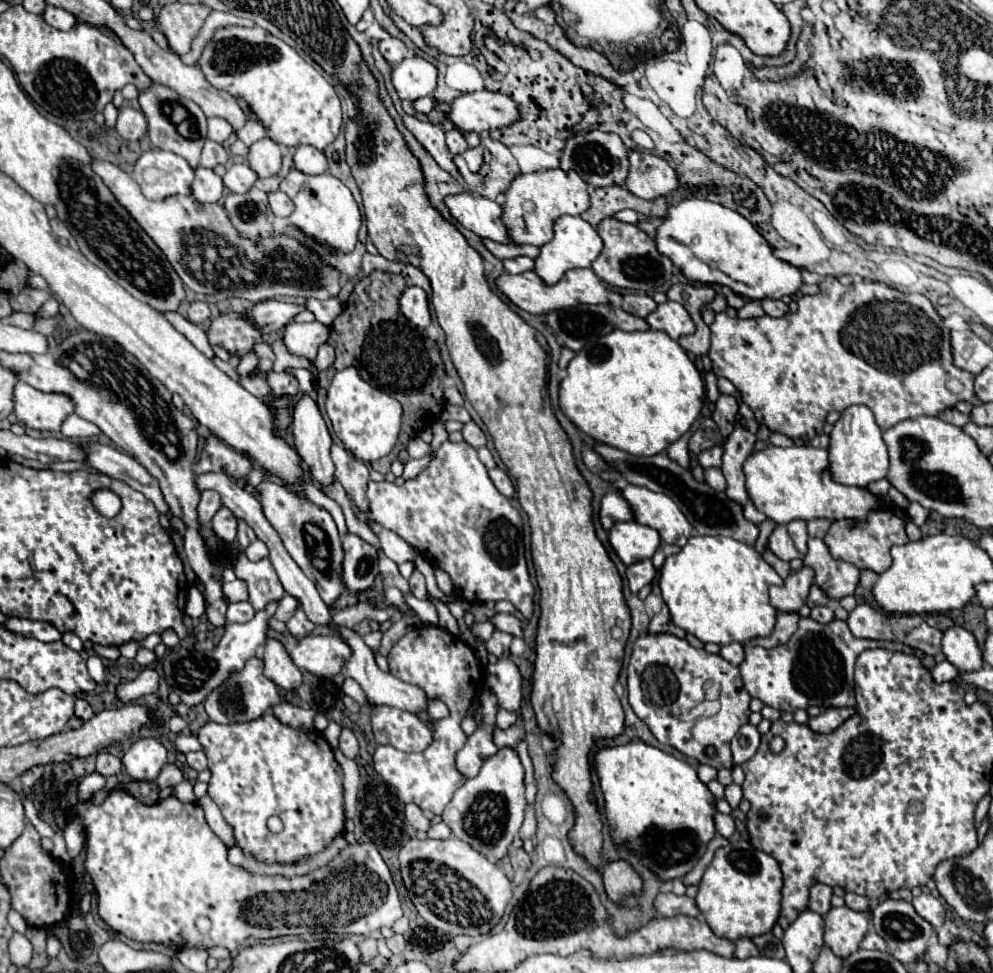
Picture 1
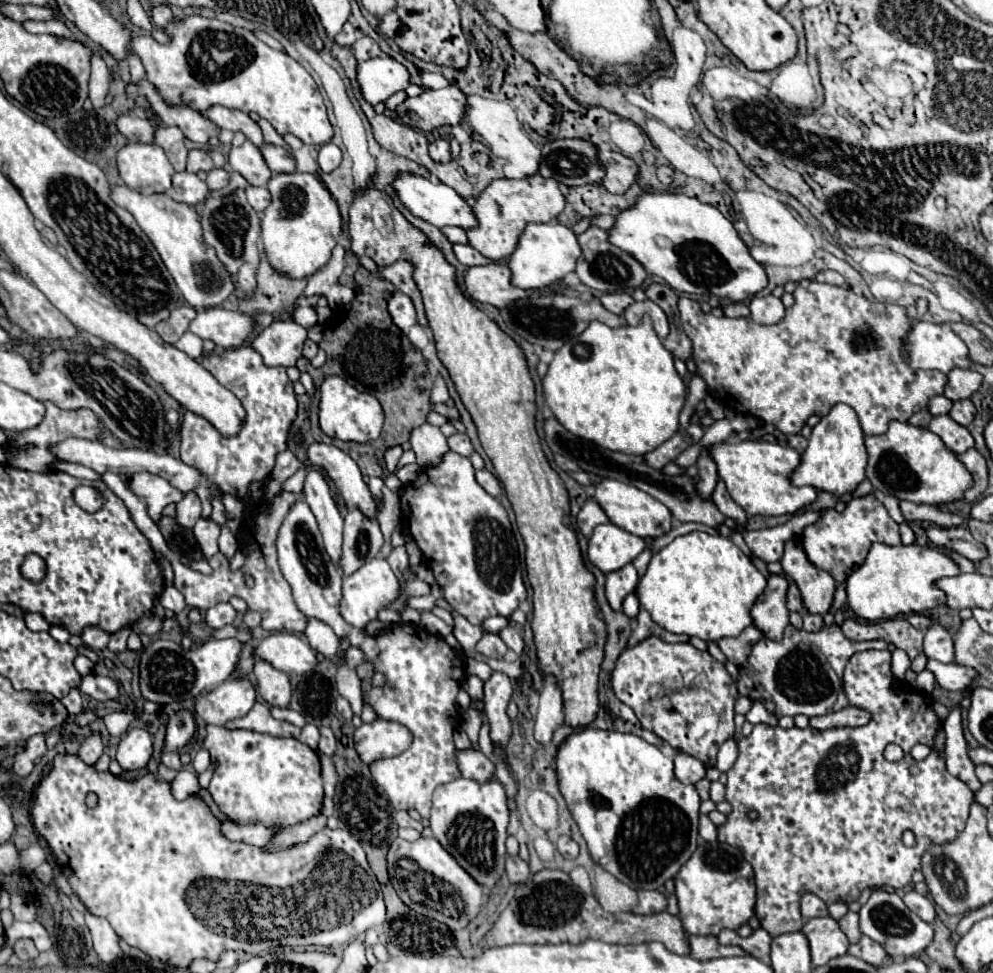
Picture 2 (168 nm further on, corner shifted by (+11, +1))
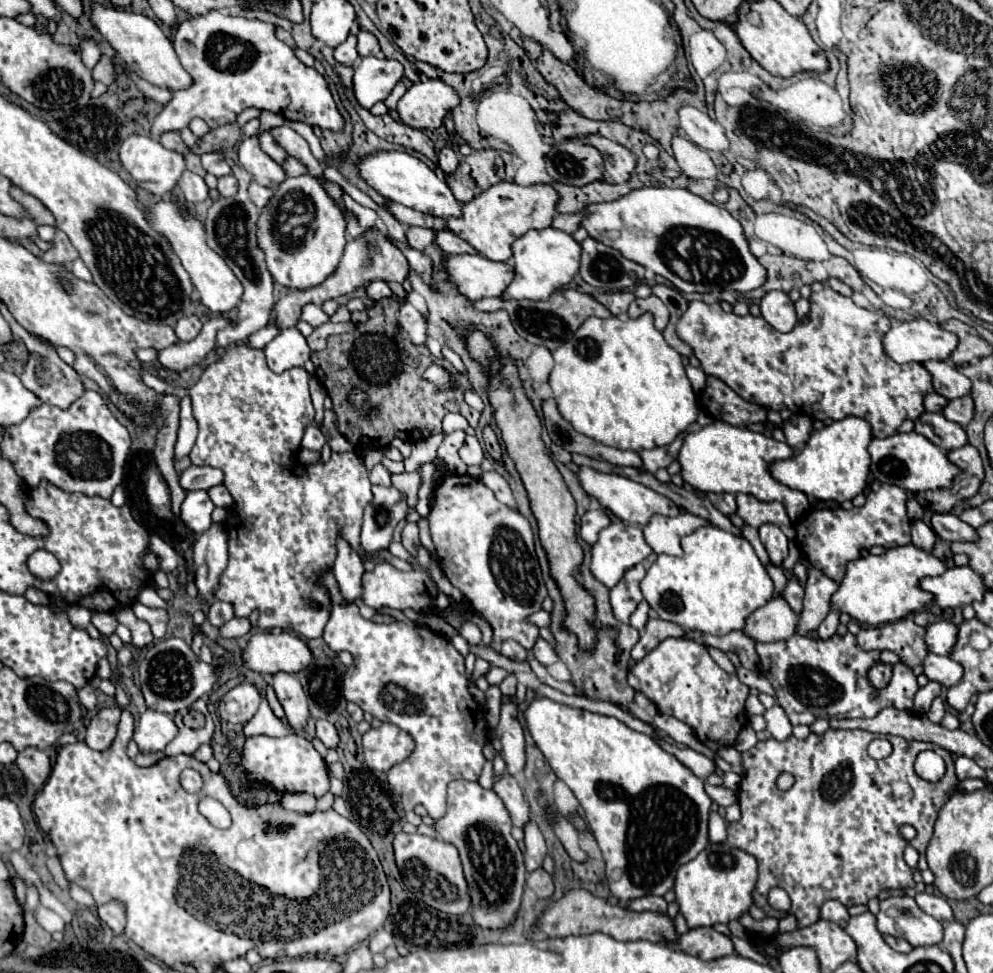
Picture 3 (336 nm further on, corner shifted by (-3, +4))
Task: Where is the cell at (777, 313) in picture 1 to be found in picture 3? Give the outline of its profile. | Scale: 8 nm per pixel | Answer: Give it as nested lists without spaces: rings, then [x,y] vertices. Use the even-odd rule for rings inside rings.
[[[767,292],[761,298],[761,316],[779,332],[791,332],[797,324],[795,306],[785,292]]]

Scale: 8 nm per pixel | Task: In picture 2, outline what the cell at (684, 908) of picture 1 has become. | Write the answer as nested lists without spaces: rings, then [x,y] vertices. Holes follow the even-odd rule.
[[[639,891],[639,905],[633,909],[633,913],[639,915],[649,915],[649,913],[659,913],[667,909],[667,897],[659,891]]]

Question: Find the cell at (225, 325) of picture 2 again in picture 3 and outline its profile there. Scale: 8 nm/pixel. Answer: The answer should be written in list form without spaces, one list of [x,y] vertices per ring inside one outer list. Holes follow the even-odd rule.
[[[211,318],[207,324],[203,324],[201,334],[191,342],[175,342],[171,348],[165,348],[159,352],[159,362],[163,368],[173,372],[183,372],[195,364],[199,364],[213,348],[215,348],[215,336],[221,328],[225,328],[229,320],[225,318]]]

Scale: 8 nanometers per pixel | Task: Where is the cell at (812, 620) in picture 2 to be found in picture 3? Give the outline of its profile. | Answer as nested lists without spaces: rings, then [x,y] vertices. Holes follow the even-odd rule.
[[[831,610],[831,612],[827,614],[827,618],[821,622],[821,626],[817,628],[819,638],[821,638],[821,640],[829,640],[829,638],[835,634],[837,626],[839,626],[839,612]]]

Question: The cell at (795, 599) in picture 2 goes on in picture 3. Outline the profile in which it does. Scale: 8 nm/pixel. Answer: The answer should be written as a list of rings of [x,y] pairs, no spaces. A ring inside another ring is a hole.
[[[791,580],[781,596],[787,600],[787,604],[791,606],[793,612],[797,612],[797,614],[801,612],[801,608],[803,608],[803,586],[797,580]]]

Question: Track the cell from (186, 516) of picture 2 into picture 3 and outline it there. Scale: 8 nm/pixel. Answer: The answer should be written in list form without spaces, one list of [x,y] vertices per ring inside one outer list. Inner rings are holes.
[[[205,490],[187,492],[187,496],[181,504],[181,520],[195,536],[199,536],[213,524],[213,520],[211,520],[213,508],[215,506],[209,500]]]

